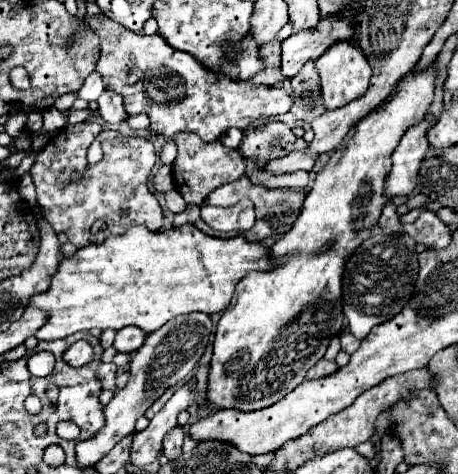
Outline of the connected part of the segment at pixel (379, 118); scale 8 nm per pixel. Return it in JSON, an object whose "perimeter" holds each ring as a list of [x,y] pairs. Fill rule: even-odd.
{"perimeter":[[[433,67],[399,79],[389,99],[357,123],[347,145],[331,153],[315,177],[297,223],[271,247],[273,257],[291,255],[291,259],[273,271],[249,273],[239,281],[233,301],[223,311],[215,331],[205,395],[209,407],[237,411],[271,407],[303,383],[307,371],[325,355],[331,337],[341,333],[341,275],[345,261],[369,239],[387,203],[383,183],[391,171],[391,153],[401,135],[425,117],[429,103],[433,103],[435,81],[437,71]],[[329,241],[333,241],[333,247],[319,253]],[[307,319],[327,321],[309,323]]]}

